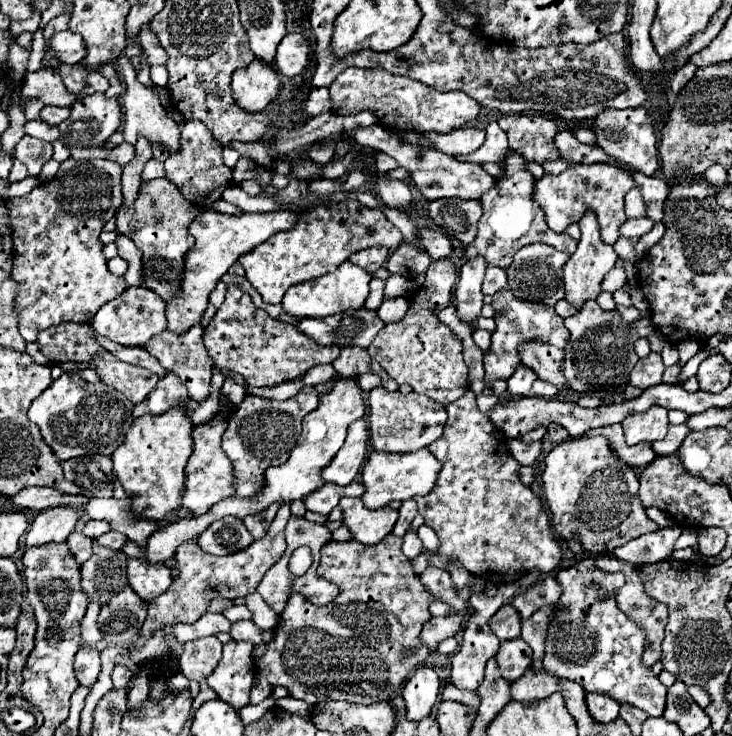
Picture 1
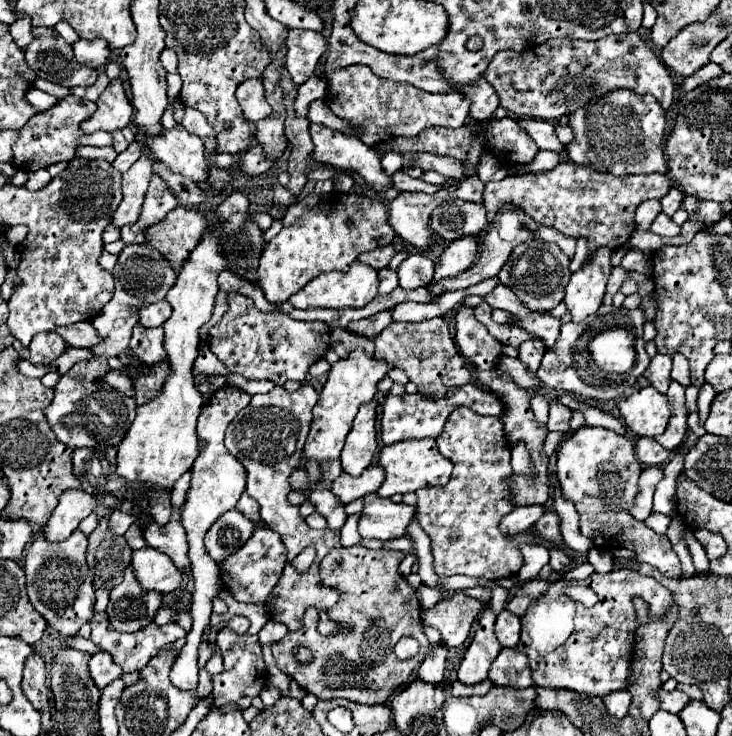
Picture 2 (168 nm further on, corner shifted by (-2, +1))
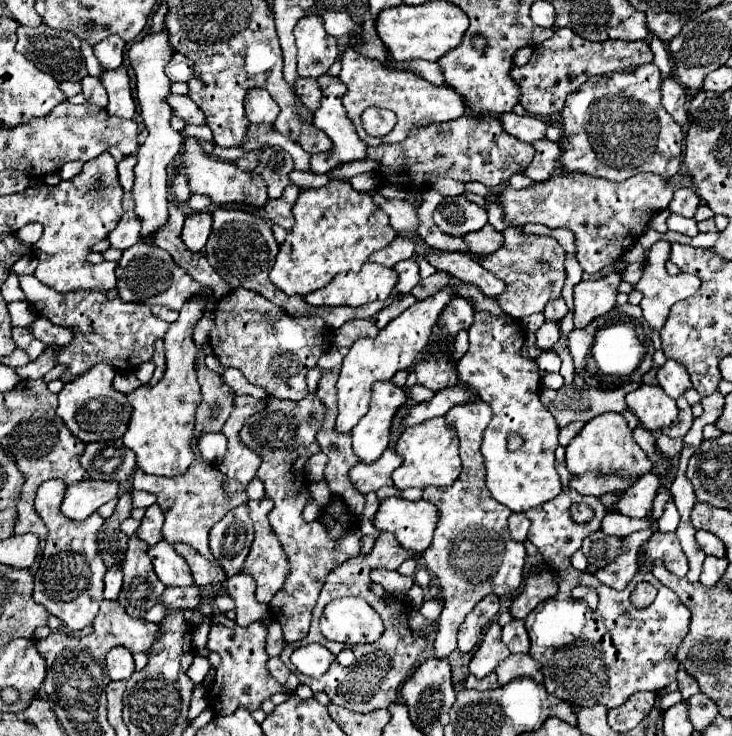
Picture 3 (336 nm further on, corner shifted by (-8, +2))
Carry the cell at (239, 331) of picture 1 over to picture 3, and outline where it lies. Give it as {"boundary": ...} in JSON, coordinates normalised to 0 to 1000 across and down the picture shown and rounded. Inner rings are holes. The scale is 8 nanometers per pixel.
{"boundary":[[[322,391],[303,402],[292,418],[292,443],[284,467],[303,497],[325,500],[336,516],[383,543],[418,541],[418,505],[456,467],[456,448],[437,429],[393,429],[352,397]]]}

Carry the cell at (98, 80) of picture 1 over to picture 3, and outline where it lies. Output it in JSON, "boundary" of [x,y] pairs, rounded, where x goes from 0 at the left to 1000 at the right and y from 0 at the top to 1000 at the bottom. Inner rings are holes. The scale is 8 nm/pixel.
{"boundary":[[[117,103],[117,106],[112,109],[112,128],[115,128],[117,139],[131,141],[131,144],[137,144],[137,147],[145,147],[145,141],[148,141],[145,120],[139,120],[139,114],[137,114],[134,106]]]}

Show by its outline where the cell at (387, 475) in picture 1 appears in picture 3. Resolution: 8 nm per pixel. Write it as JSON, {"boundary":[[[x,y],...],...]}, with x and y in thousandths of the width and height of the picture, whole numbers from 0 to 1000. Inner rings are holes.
{"boundary":[[[604,565],[582,571],[582,576],[568,576],[555,582],[541,603],[541,611],[552,622],[552,630],[536,641],[536,652],[544,666],[582,663],[587,658],[617,660],[631,636],[631,628],[626,620],[626,595],[620,590],[620,582],[615,582],[609,568]]]}

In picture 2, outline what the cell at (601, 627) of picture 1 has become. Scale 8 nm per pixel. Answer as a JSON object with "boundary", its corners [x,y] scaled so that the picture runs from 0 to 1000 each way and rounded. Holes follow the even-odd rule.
{"boundary":[[[899,936],[896,950],[899,950],[902,963],[907,963],[913,969],[926,969],[943,952],[943,947],[937,942],[932,942],[932,939],[926,939],[926,936],[921,936],[921,939]]]}

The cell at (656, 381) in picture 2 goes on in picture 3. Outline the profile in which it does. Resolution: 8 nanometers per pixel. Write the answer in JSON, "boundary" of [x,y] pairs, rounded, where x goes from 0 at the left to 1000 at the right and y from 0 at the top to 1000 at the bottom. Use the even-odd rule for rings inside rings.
{"boundary":[[[913,489],[902,503],[899,503],[899,519],[907,527],[907,533],[913,538],[918,538],[921,543],[926,538],[932,538],[940,527],[945,527],[943,511],[937,505],[937,500],[932,500],[926,492]]]}

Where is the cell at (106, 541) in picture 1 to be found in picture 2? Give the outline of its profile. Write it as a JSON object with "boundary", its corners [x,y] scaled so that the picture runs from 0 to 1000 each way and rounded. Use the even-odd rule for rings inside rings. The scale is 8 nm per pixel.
{"boundary":[[[183,713],[172,721],[172,738],[175,738],[175,743],[178,746],[194,746],[194,743],[199,743],[199,735],[191,730],[191,719],[186,719]]]}

